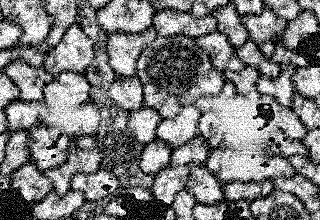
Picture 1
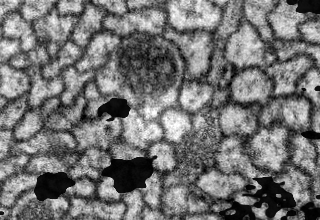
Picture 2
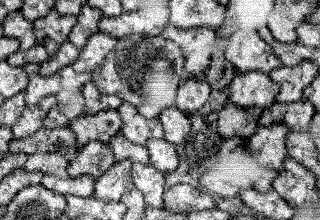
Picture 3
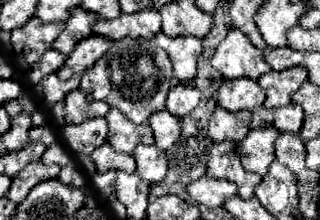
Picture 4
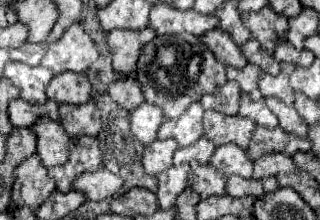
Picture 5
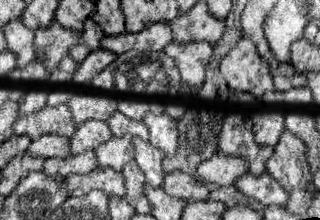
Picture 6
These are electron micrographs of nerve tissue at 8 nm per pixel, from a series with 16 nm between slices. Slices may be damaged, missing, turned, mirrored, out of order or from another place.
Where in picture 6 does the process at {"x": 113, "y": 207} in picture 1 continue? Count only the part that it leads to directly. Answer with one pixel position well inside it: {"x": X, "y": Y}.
{"x": 182, "y": 185}

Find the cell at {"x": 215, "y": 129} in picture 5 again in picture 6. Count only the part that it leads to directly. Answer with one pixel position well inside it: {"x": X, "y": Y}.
{"x": 101, "y": 107}

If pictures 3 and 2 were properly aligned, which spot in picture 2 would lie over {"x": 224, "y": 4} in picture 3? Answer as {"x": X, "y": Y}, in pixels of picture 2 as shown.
{"x": 220, "y": 5}

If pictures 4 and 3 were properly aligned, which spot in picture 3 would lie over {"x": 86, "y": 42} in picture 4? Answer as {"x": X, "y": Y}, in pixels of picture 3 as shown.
{"x": 94, "y": 37}

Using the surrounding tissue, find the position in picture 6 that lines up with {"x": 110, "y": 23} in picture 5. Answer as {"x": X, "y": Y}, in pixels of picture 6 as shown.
{"x": 211, "y": 36}

